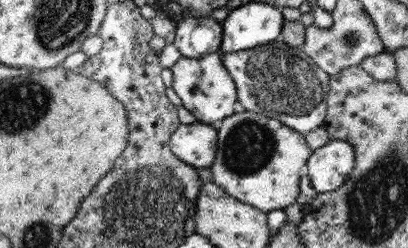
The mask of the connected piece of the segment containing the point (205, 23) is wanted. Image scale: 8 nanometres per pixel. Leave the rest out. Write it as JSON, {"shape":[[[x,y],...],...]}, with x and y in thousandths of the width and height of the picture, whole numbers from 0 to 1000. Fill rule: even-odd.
{"shape":[[[515,65],[436,69],[426,185],[451,234],[495,234],[542,206],[547,97]]]}

